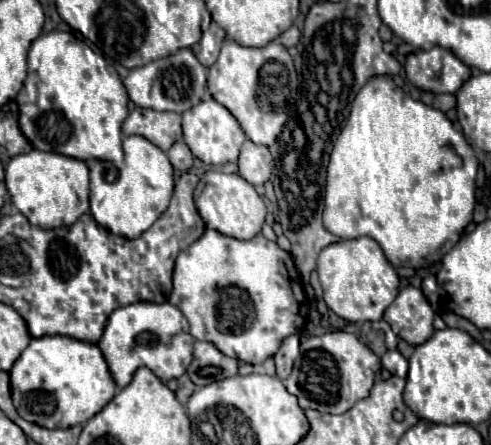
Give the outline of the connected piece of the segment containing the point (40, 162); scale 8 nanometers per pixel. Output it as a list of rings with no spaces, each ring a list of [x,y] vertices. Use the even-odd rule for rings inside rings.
[[[32,149],[30,153],[22,153],[14,157],[6,167],[6,187],[8,187],[8,193],[12,195],[14,207],[22,215],[26,215],[32,225],[38,225],[44,229],[68,227],[88,211],[88,167],[84,161],[60,155],[60,153],[46,153],[46,151]]]

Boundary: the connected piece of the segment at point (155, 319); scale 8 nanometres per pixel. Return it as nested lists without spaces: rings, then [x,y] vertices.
[[[140,301],[126,307],[118,307],[110,315],[98,347],[106,357],[106,363],[118,389],[124,389],[132,381],[132,375],[138,367],[148,367],[162,383],[178,379],[186,373],[194,357],[194,337],[188,333],[186,319],[182,311],[168,301]]]

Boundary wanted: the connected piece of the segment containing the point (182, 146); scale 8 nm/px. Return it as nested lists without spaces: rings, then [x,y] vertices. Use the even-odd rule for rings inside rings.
[[[184,141],[174,143],[168,151],[168,157],[170,157],[172,167],[178,171],[190,171],[190,167],[194,165],[194,157],[192,157],[192,153]]]

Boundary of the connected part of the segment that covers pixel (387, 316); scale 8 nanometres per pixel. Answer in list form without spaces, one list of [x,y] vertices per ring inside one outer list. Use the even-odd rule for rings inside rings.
[[[412,285],[404,287],[394,303],[384,311],[384,321],[400,339],[410,343],[412,347],[422,345],[434,333],[432,319],[432,307],[428,305],[422,291]]]

